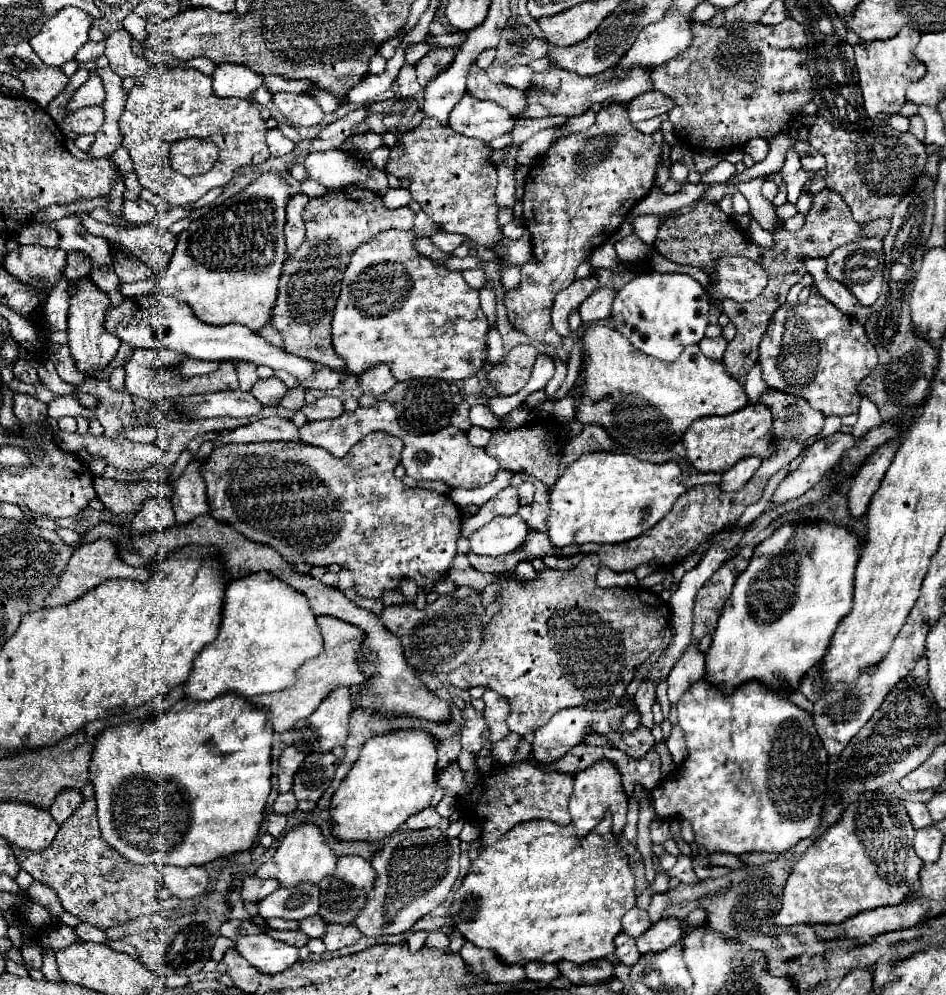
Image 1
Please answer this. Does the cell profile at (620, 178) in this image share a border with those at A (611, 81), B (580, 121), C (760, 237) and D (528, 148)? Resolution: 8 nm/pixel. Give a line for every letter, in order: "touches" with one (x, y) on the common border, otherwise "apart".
A: touches (618, 102)
B: touches (581, 131)
C: apart
D: touches (543, 153)

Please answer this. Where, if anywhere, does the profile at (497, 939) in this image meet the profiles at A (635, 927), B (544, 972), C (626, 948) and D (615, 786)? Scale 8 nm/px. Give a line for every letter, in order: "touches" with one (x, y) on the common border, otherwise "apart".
A: touches (623, 916)
B: touches (539, 961)
C: touches (614, 944)
D: touches (595, 826)

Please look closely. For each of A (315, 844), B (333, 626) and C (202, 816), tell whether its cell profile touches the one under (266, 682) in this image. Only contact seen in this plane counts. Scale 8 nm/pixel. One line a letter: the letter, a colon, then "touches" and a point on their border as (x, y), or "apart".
A: apart
B: touches (299, 666)
C: touches (218, 695)

